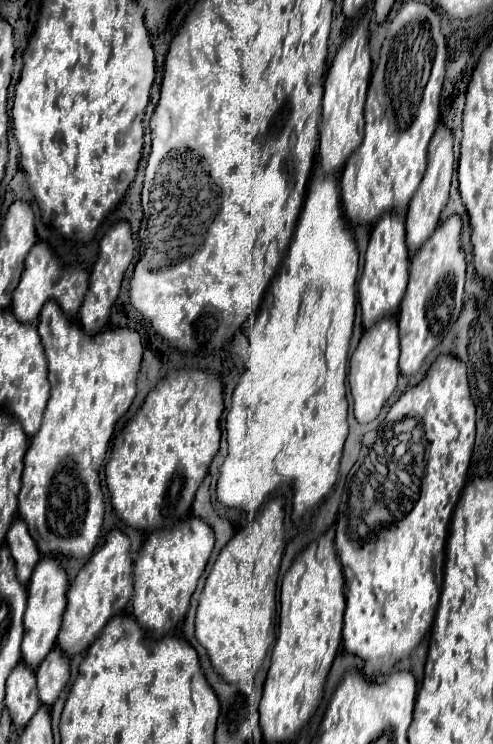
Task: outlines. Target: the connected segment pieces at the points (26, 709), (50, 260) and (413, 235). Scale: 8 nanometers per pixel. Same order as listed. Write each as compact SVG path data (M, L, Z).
M24 661L14 667L6 681L6 707L10 711L12 723L18 727L24 727L40 707L36 673Z
M38 241L26 257L26 267L22 279L12 295L12 311L20 321L38 321L40 309L46 301L56 301L66 315L73 317L77 314L89 286L89 274L82 266L64 268L60 259L54 255L46 241Z
M440 123L430 139L428 145L428 169L424 173L424 179L420 183L420 187L416 189L410 205L408 205L408 215L406 215L406 245L410 255L416 253L416 249L420 249L420 245L424 245L424 241L428 241L428 237L432 237L438 221L440 221L440 211L444 209L446 201L448 201L448 191L450 191L450 181L452 181L452 173L454 173L454 153L452 153L452 145L454 145L454 135L452 129L448 129L444 123Z

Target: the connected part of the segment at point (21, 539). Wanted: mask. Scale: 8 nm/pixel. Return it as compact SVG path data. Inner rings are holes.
M16 517L12 521L12 525L6 533L6 543L16 561L16 575L26 585L28 575L32 575L34 565L40 561L40 551L36 549L36 543L32 541L32 537L20 517Z

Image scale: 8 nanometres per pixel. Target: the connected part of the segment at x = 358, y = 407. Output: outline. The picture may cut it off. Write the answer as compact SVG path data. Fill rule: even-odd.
M384 317L376 325L364 331L348 363L348 385L350 385L352 399L354 399L354 417L358 423L374 421L380 415L384 403L394 393L396 381L398 381L398 355L400 355L400 349L398 349L396 319Z

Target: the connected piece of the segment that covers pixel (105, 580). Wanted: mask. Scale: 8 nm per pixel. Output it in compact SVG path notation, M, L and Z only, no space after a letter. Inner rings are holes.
M112 529L104 545L88 559L88 563L80 569L76 579L68 589L68 605L64 611L62 629L58 633L60 649L70 657L86 651L92 641L100 635L100 629L106 621L124 611L132 597L132 557L130 557L130 539L120 531Z

